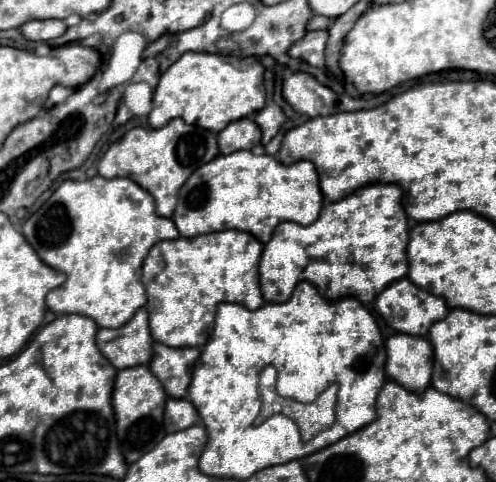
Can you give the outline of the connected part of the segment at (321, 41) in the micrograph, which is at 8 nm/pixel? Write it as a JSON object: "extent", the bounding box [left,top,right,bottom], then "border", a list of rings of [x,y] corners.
{"extent":[291,28,333,77],"border":[[[329,28],[307,32],[307,34],[291,48],[291,56],[297,56],[297,58],[303,56],[303,60],[307,60],[311,66],[319,66],[329,77],[333,77],[325,68],[325,44],[327,44],[327,38],[329,38]]]}

